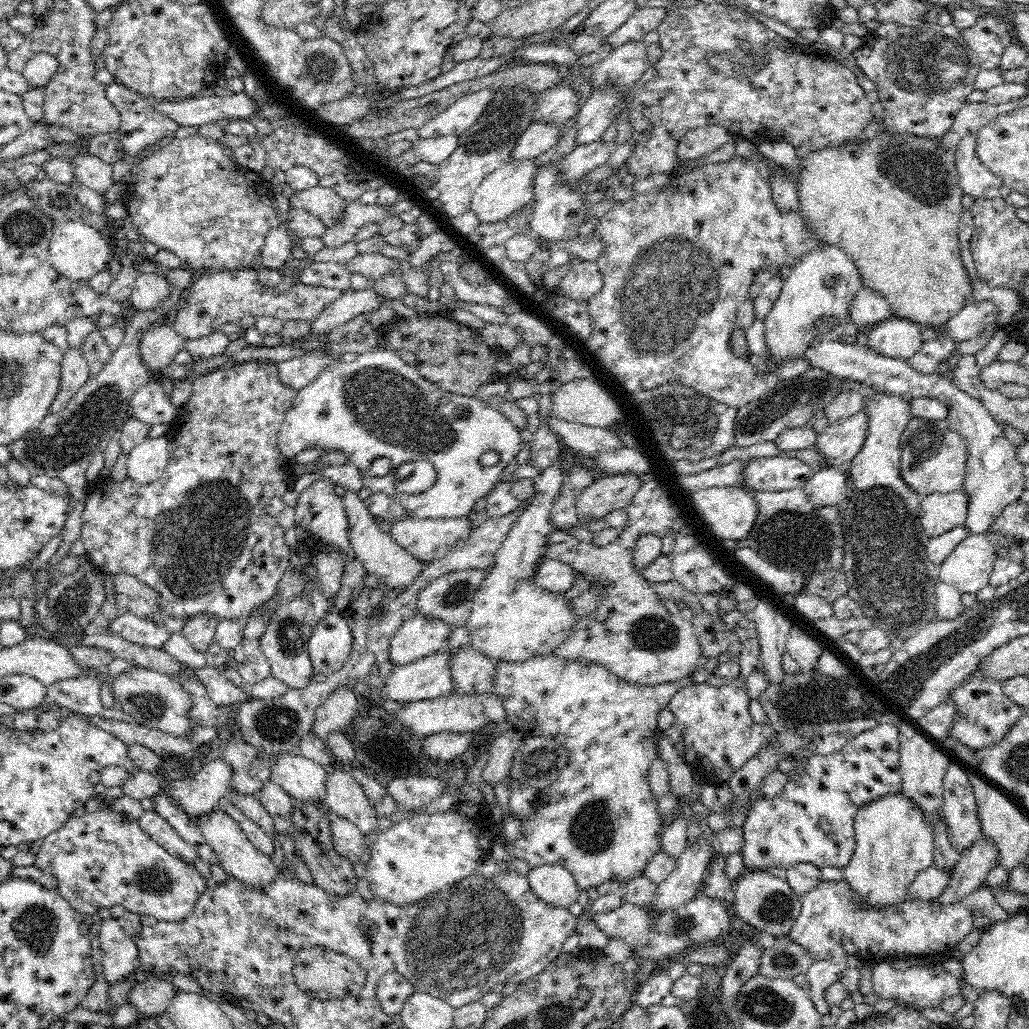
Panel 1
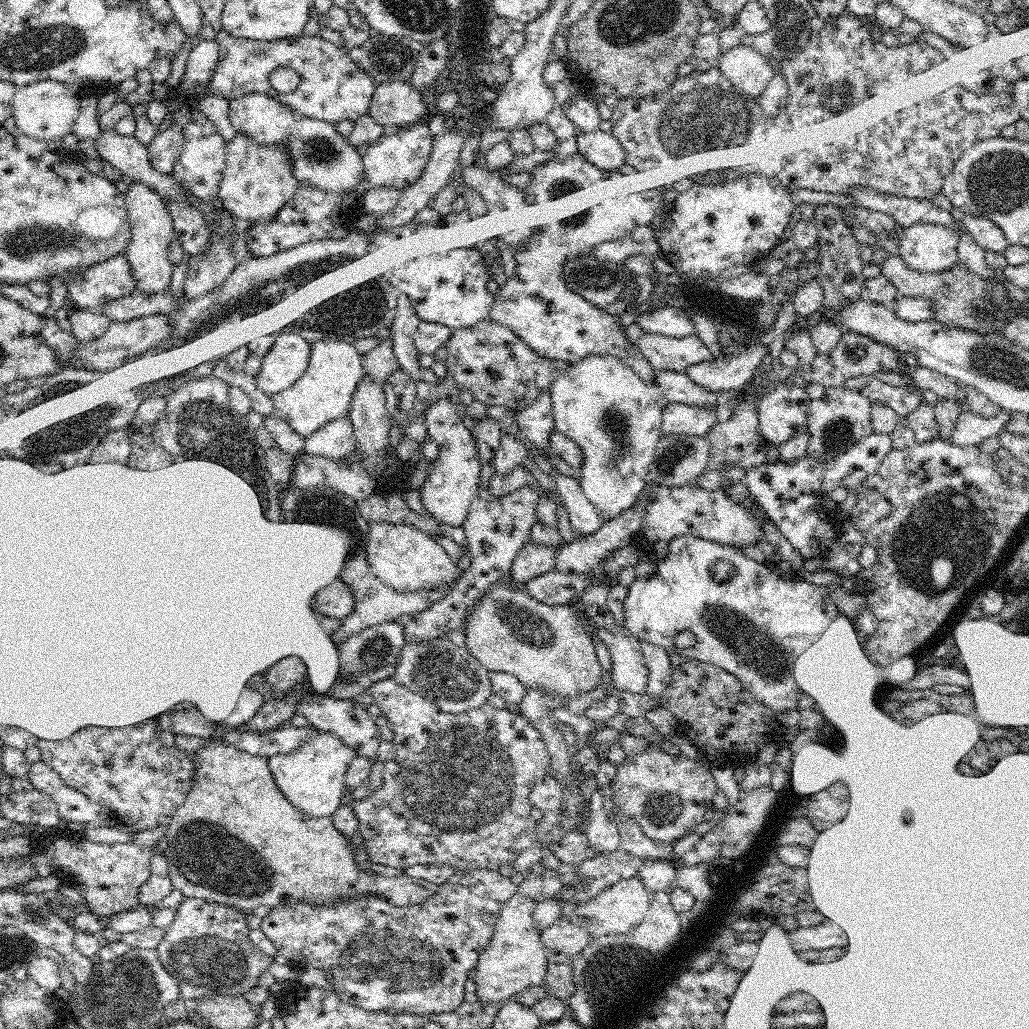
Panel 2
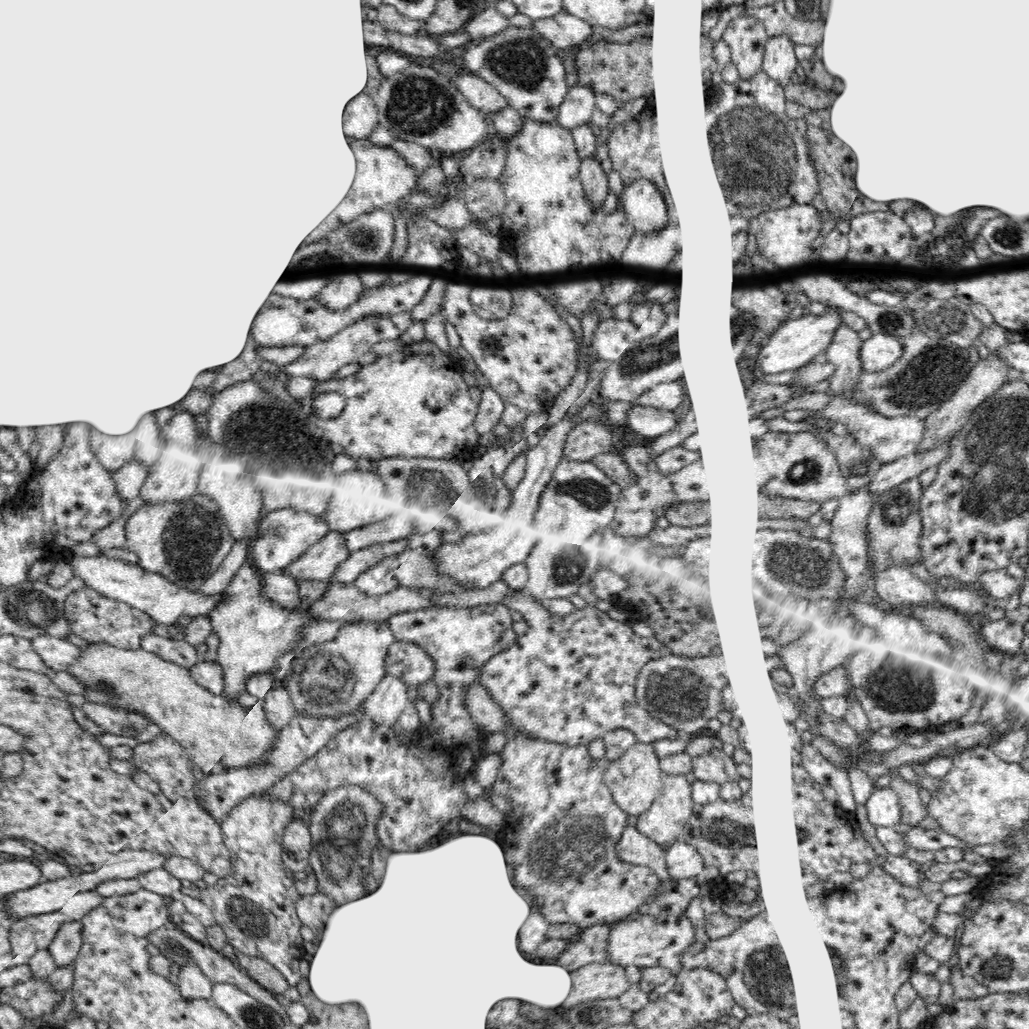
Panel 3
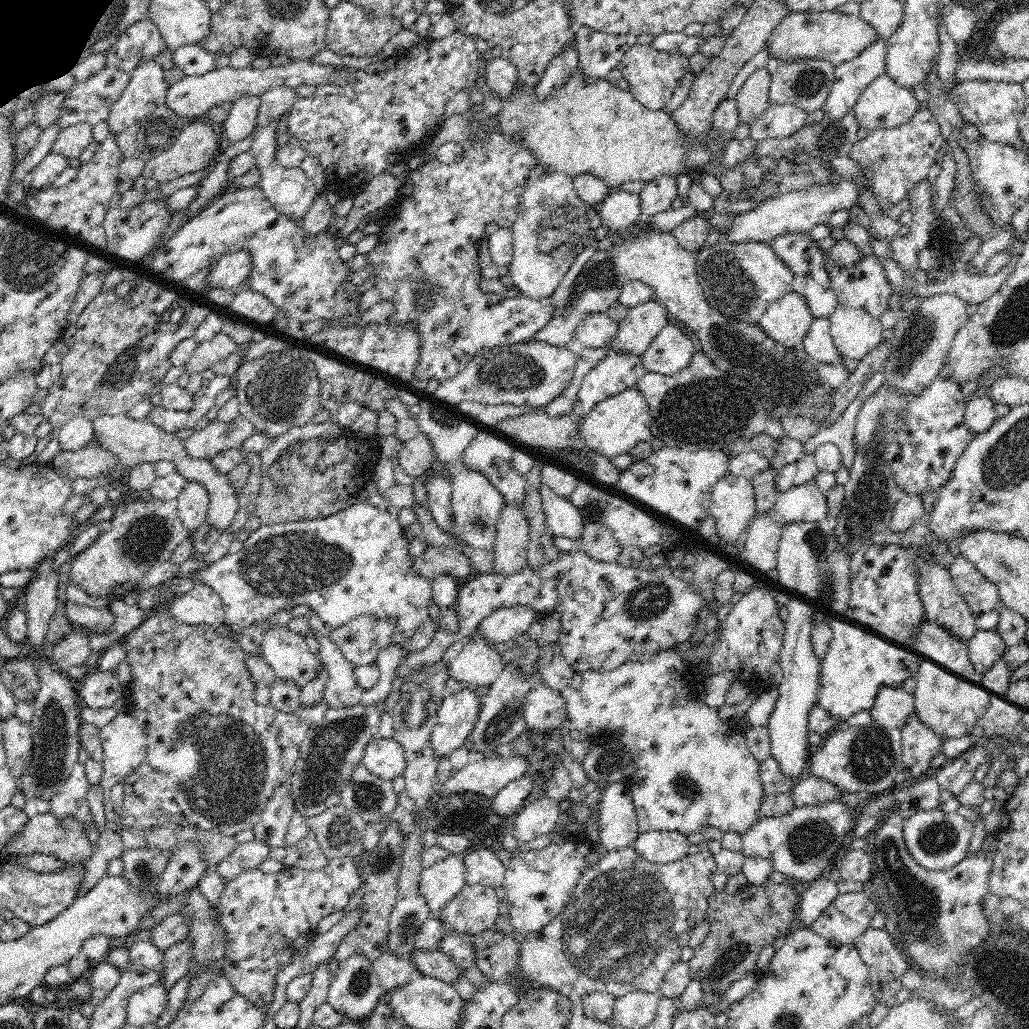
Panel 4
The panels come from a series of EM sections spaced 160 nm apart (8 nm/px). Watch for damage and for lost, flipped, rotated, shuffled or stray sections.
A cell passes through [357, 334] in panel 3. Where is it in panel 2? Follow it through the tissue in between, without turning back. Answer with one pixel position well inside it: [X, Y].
[338, 440]

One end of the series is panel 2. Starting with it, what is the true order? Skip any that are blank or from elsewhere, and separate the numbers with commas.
2, 1, 4, 3

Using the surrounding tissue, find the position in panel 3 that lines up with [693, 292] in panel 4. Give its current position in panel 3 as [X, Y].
[234, 571]

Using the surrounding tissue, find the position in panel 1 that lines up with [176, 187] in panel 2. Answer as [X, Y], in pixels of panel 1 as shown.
[969, 800]

